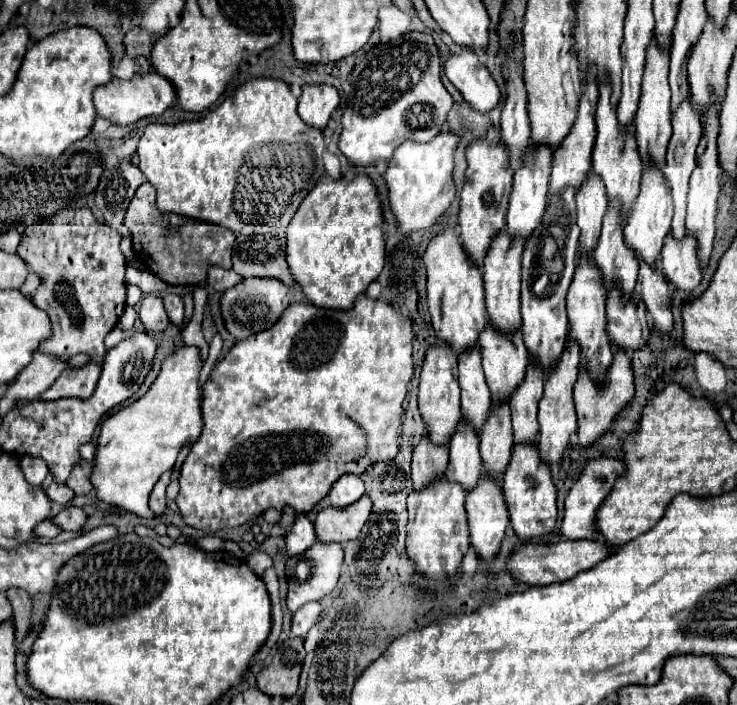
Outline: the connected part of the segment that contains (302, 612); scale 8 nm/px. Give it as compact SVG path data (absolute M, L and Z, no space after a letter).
M308 603L304 605L304 609L298 609L294 613L294 619L292 619L292 637L300 637L304 639L308 635L308 631L320 623L322 619L322 607L320 603Z

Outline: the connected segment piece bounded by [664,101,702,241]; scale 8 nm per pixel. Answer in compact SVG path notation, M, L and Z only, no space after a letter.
M684 101L684 105L680 105L680 109L676 111L676 117L672 119L674 125L674 135L670 139L668 145L668 155L666 155L666 167L664 167L664 179L666 185L672 193L672 201L674 201L674 219L672 219L672 235L676 241L684 239L684 213L686 213L686 191L688 191L688 179L690 173L696 167L696 147L698 141L702 137L702 129L700 129L700 121L696 121L696 113L692 113L692 107L688 105L688 101Z

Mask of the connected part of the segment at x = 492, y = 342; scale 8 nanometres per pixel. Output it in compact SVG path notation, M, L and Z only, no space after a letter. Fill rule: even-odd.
M492 329L480 335L482 367L486 383L496 403L504 403L524 381L528 369L528 351L522 343L522 333L516 337L496 337Z

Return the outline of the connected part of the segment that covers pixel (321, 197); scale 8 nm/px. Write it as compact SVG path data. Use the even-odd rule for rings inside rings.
M322 175L314 189L304 197L286 229L288 265L306 299L326 309L352 309L356 297L366 291L366 287L380 275L380 269L384 267L386 241L382 227L382 203L378 197L378 189L368 175L356 175L350 181L346 181L344 177L332 179L330 175Z

